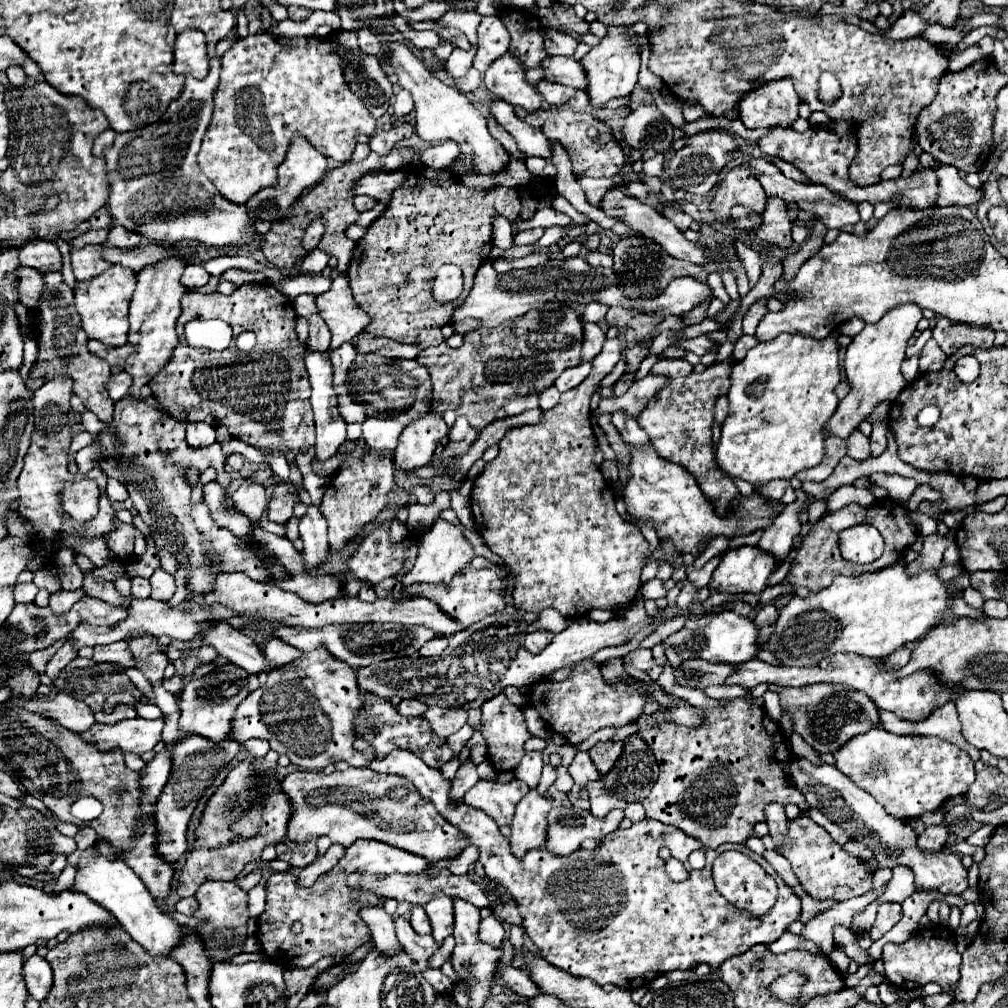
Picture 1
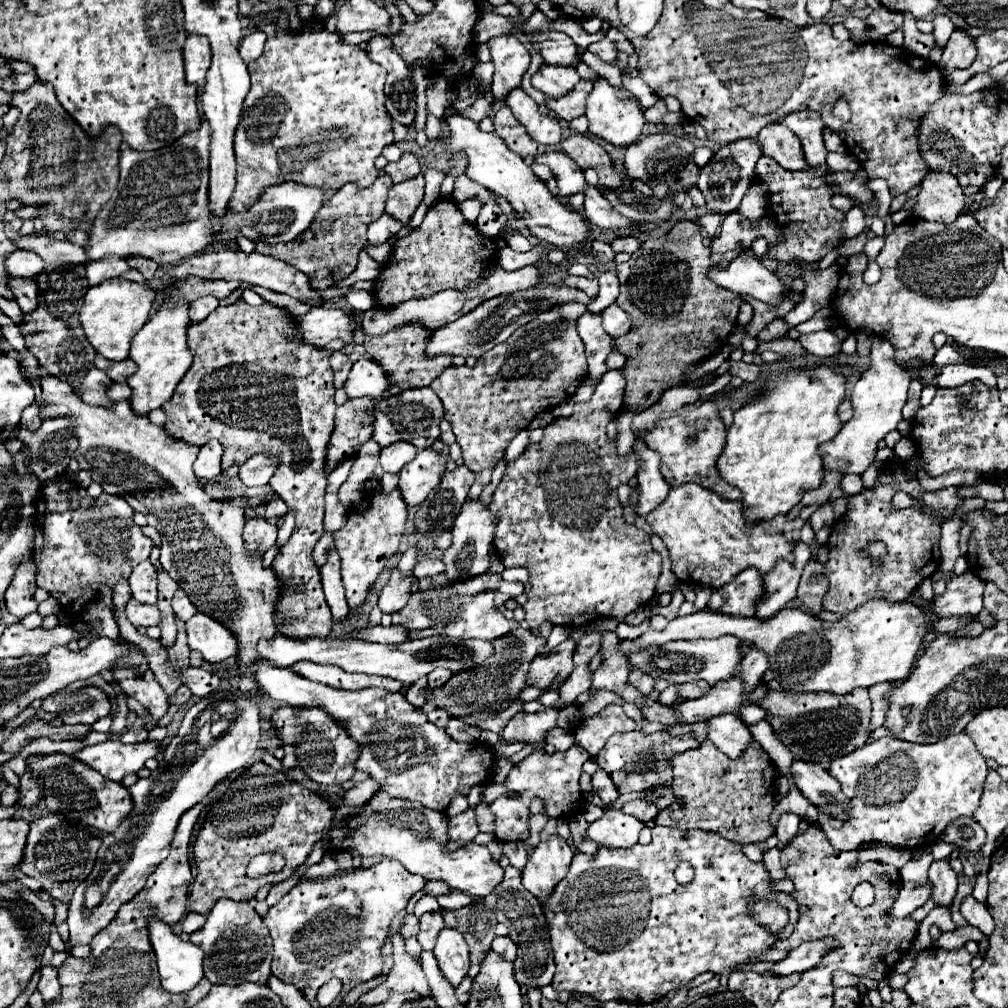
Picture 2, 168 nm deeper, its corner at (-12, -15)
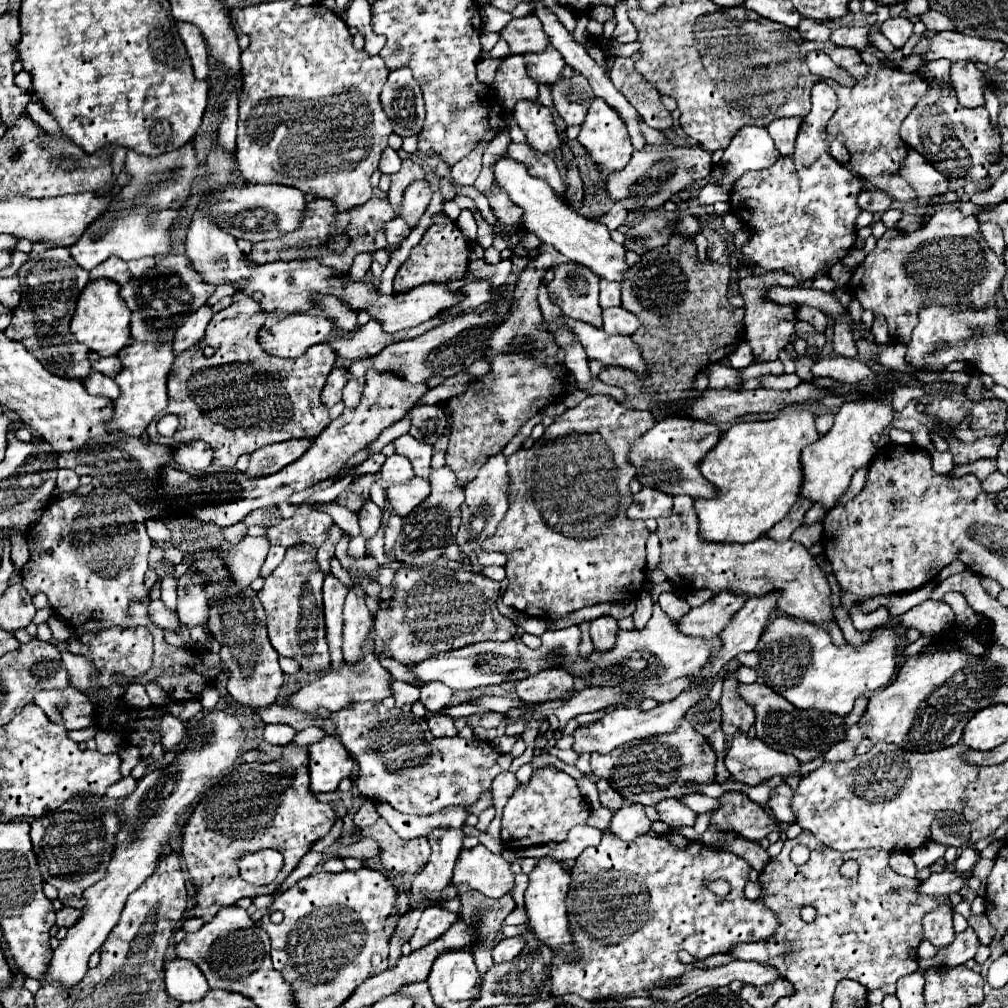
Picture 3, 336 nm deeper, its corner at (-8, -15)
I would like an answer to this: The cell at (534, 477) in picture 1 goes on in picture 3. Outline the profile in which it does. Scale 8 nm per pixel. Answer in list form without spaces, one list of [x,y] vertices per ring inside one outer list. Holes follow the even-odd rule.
[[[590,395],[580,405],[558,415],[554,423],[546,427],[542,439],[532,445],[532,449],[518,449],[508,457],[512,485],[508,495],[510,507],[496,533],[484,541],[482,549],[500,551],[508,557],[504,569],[508,589],[516,593],[516,601],[512,605],[516,611],[530,617],[544,617],[546,621],[556,621],[588,605],[632,601],[640,595],[646,581],[646,539],[650,531],[644,521],[632,521],[626,517],[626,509],[632,503],[628,485],[634,479],[628,449],[654,423],[656,419],[650,411],[628,409],[608,395]],[[576,461],[584,465],[584,475],[568,475],[568,465]],[[556,529],[574,529],[574,533],[582,535],[566,537]]]

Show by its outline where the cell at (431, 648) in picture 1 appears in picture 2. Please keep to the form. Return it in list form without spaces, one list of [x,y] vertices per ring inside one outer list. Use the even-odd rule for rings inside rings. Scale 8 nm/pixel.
[[[436,667],[436,671],[428,673],[428,685],[430,687],[440,687],[440,685],[444,685],[450,679],[450,675],[452,675],[452,671],[442,669],[442,667]]]

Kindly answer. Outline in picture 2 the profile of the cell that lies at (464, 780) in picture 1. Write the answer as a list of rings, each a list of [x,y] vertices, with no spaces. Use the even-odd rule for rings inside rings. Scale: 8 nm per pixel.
[[[468,807],[462,815],[456,815],[450,819],[448,849],[458,849],[464,843],[470,843],[478,833],[480,833],[480,829],[476,823],[476,809]]]

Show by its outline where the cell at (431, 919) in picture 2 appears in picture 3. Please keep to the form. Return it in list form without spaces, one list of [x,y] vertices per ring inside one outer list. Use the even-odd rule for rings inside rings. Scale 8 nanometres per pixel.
[[[428,907],[428,909],[424,909],[424,913],[420,917],[420,923],[418,923],[414,935],[410,937],[412,949],[420,949],[420,947],[428,945],[432,939],[438,939],[456,921],[458,921],[458,913],[446,911],[442,907]]]

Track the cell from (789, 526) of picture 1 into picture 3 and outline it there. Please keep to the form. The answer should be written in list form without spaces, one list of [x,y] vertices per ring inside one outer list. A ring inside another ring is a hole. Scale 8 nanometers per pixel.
[[[762,595],[762,597],[750,597],[744,607],[732,617],[732,621],[724,627],[720,639],[720,651],[712,655],[712,663],[704,667],[704,681],[714,679],[722,667],[734,659],[742,651],[754,651],[760,635],[764,633],[768,615],[774,611],[778,601],[778,595]]]

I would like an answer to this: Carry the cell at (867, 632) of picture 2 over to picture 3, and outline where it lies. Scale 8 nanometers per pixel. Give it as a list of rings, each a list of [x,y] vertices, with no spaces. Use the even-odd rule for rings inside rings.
[[[778,617],[764,631],[758,647],[750,653],[740,653],[736,659],[742,665],[752,667],[758,673],[758,677],[764,679],[764,683],[768,687],[772,687],[772,691],[782,695],[794,707],[816,709],[822,713],[846,717],[852,711],[854,701],[860,695],[876,691],[880,687],[886,687],[892,681],[892,677],[896,673],[896,649],[898,649],[898,635],[894,629],[874,629],[868,633],[868,641],[860,649],[854,649],[852,645],[836,647],[832,643],[830,635],[822,627],[816,627],[808,621],[800,621],[794,617]]]

